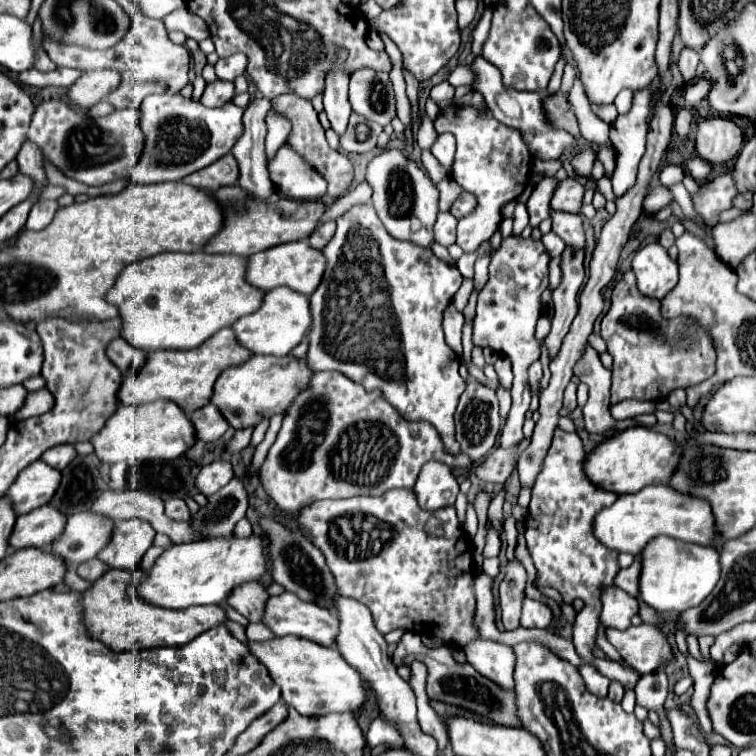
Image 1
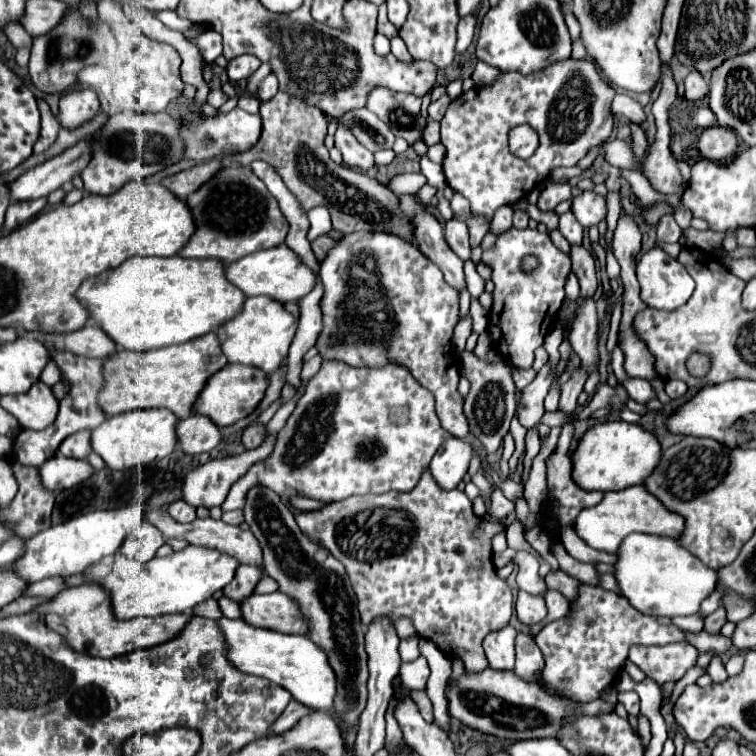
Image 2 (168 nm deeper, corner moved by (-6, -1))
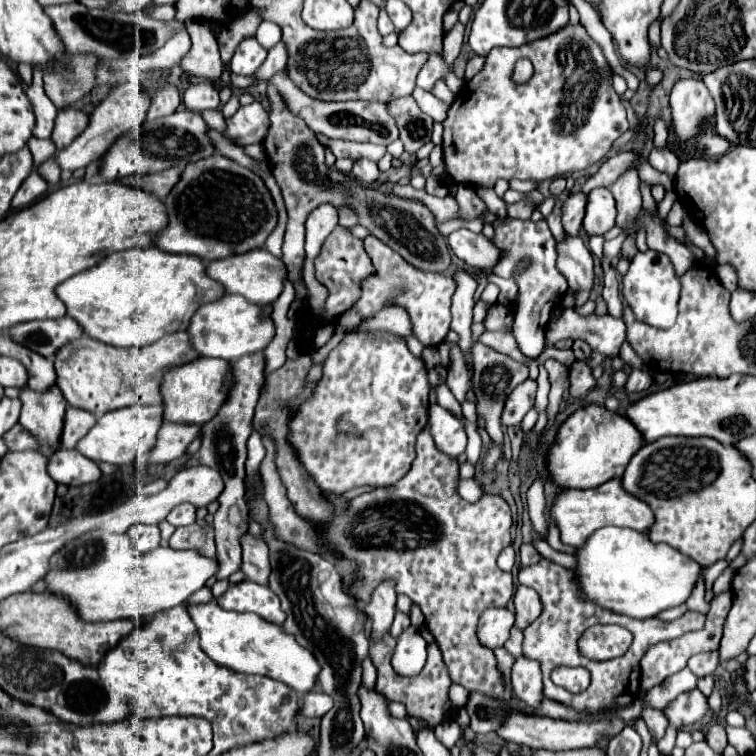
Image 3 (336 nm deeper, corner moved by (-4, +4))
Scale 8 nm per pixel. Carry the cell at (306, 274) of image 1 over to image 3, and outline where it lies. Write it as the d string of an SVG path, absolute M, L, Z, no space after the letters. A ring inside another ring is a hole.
M264 248L250 250L246 254L234 254L230 258L218 260L218 262L210 262L206 270L214 280L224 284L226 292L242 294L248 302L254 302L260 306L270 306L282 294L284 282L288 280L288 270L286 270L286 264L282 262L282 258L276 258L274 254L270 254Z

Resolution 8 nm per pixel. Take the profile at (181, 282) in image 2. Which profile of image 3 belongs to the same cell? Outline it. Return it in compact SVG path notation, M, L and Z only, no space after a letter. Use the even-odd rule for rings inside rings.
M156 246L148 250L122 250L110 258L104 258L98 266L84 270L74 278L68 278L56 290L58 298L62 298L62 302L68 308L68 316L72 316L86 330L86 334L90 334L94 340L114 344L118 348L148 346L166 334L188 330L198 306L222 298L224 292L224 286L206 274L206 264L202 258L192 254L162 252Z

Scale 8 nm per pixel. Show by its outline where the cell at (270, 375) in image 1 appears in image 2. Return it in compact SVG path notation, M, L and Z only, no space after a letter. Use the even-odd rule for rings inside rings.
M228 363L222 367L222 371L216 371L206 381L204 389L200 391L200 395L194 403L194 413L206 415L218 427L228 427L258 407L258 403L262 401L262 397L266 393L266 387L268 387L266 375L262 371L258 371L256 367L244 367L240 363Z

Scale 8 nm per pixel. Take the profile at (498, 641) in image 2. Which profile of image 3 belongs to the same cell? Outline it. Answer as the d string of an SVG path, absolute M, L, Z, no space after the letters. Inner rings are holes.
M490 608L486 614L482 614L480 624L478 624L478 640L482 646L496 650L502 648L504 642L510 636L510 628L514 626L514 614L506 608Z

